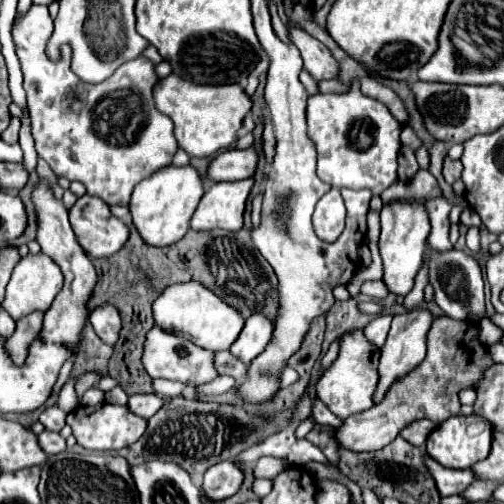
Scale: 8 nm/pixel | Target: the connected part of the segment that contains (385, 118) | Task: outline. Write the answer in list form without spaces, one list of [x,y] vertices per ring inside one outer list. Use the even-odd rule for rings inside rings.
[[[353,87],[347,93],[315,93],[307,99],[307,135],[317,147],[317,175],[321,181],[335,189],[369,189],[373,195],[381,195],[389,185],[397,181],[397,157],[399,135],[403,125],[391,115],[389,107],[377,99],[371,99]]]

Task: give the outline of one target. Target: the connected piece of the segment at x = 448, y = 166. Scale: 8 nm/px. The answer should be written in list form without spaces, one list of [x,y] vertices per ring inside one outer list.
[[[451,157],[443,159],[443,177],[445,181],[451,185],[453,181],[457,181],[461,177],[461,161],[455,161]]]

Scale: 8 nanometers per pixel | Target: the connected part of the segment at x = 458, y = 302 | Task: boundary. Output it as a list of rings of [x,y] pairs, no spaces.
[[[447,251],[447,253],[431,253],[429,255],[429,283],[435,289],[435,303],[443,309],[447,317],[453,319],[469,319],[469,317],[485,317],[485,293],[483,293],[483,277],[479,263],[463,251]]]

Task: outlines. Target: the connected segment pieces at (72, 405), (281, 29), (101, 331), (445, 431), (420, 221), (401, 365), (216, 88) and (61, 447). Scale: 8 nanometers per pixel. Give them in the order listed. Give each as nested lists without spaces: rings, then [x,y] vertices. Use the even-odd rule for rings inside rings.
[[[69,377],[67,383],[63,385],[59,393],[57,405],[66,413],[70,413],[79,406],[78,397],[74,387],[75,381]]]
[[[271,2],[269,4],[269,10],[270,10],[270,14],[271,14],[271,21],[272,21],[273,29],[274,29],[276,35],[283,42],[291,44],[291,41],[290,41],[289,35],[288,35],[287,26],[282,23],[280,17],[278,16],[276,6],[274,4],[272,4]]]
[[[105,303],[97,309],[91,311],[89,315],[89,321],[91,325],[95,327],[95,333],[107,343],[107,345],[115,345],[117,337],[119,337],[119,331],[121,331],[121,317],[119,317],[119,311],[111,305],[111,303]]]
[[[455,415],[441,423],[429,435],[427,455],[449,469],[469,469],[475,463],[487,459],[491,453],[493,427],[487,425],[481,435],[469,437],[465,431],[469,423],[471,419],[465,415]]]
[[[395,201],[381,209],[381,239],[379,253],[383,259],[383,283],[395,295],[407,295],[411,281],[423,265],[423,253],[427,249],[429,219],[423,201]]]
[[[413,309],[413,311],[407,311],[407,313],[401,313],[401,315],[393,317],[387,341],[385,341],[383,349],[381,349],[381,365],[379,365],[381,379],[379,379],[379,391],[375,393],[375,403],[379,403],[379,399],[383,399],[387,387],[397,377],[405,375],[405,371],[413,369],[415,365],[419,365],[425,359],[425,353],[427,353],[427,333],[431,329],[431,323],[433,323],[433,315],[427,309]]]
[[[173,73],[155,83],[153,99],[157,111],[165,113],[175,123],[173,133],[177,145],[187,151],[189,157],[209,157],[231,147],[243,117],[251,109],[251,99],[239,85],[195,85]]]
[[[43,431],[39,435],[39,445],[49,453],[49,455],[55,455],[55,453],[61,453],[67,449],[67,441],[59,435],[59,433],[51,433],[51,431]]]

